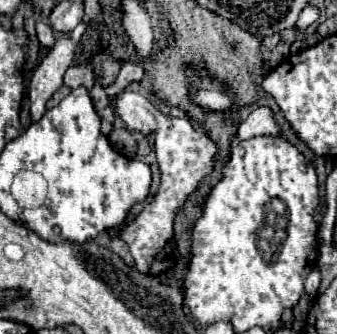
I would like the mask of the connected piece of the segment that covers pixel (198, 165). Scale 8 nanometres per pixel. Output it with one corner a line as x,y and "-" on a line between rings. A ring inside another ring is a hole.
123,91
119,93
115,99
115,111
119,113
119,117
127,123
127,127
131,131
139,131
143,135
153,135
153,149
157,155
157,163
161,169
161,187
157,191
157,195
143,207
143,211
139,215
135,215
135,219
131,221
131,225
125,225
125,229
121,231
121,239
129,245
129,251
135,259
135,267
141,273
149,273
149,275
159,275
167,269
173,267
173,217
177,213
177,209
185,203
187,195
191,195
191,191
195,191
201,183
201,179
205,175
209,175
209,171
215,165
215,157
217,157
217,145
207,137
205,131
201,129
193,129
191,121
185,117
167,117
163,113
159,113
141,93
137,91

